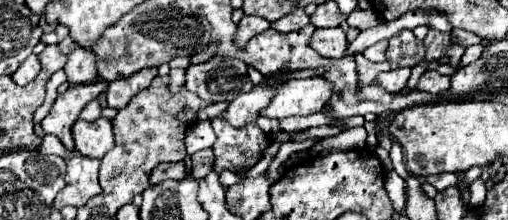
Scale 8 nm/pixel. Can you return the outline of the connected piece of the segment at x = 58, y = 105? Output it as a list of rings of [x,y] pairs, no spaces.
[[[100,80],[86,86],[70,86],[64,94],[58,94],[50,114],[42,120],[44,132],[58,136],[68,150],[74,150],[72,124],[78,120],[82,108],[88,102],[96,100],[106,88],[108,88],[108,82]]]

